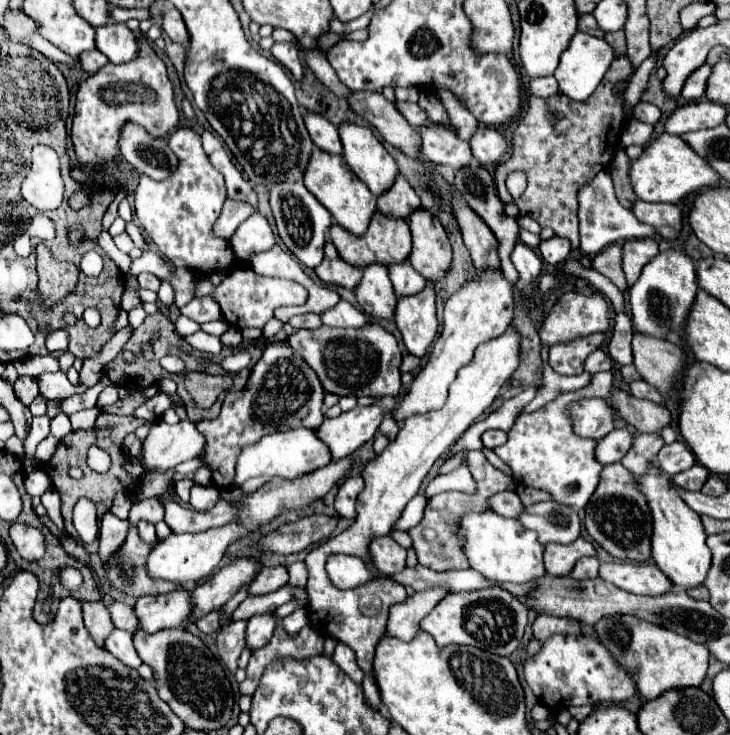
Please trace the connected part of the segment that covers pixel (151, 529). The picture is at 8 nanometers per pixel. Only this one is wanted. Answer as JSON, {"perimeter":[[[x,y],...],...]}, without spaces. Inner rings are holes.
{"perimeter":[[[137,522],[137,530],[139,530],[139,536],[143,540],[147,540],[149,544],[157,538],[155,536],[155,524],[151,524],[151,522]]]}

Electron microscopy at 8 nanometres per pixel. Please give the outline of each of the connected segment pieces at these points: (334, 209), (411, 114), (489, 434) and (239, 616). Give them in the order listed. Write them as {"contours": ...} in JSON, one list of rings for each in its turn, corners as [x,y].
{"contours":[[[[315,148],[311,154],[307,172],[305,172],[305,186],[331,212],[335,224],[343,226],[347,232],[351,232],[355,236],[363,236],[367,232],[367,226],[377,210],[375,208],[377,198],[371,196],[369,188],[355,174],[351,174],[351,168],[347,168],[347,164],[341,156],[327,154],[327,152],[321,152],[319,148]]],[[[395,100],[395,106],[399,106],[399,112],[405,116],[405,120],[411,124],[411,126],[423,126],[423,124],[429,124],[423,110],[415,104],[415,102],[399,102]]],[[[485,430],[483,436],[481,436],[481,440],[483,440],[485,448],[493,450],[493,448],[501,446],[507,440],[507,432],[503,432],[503,430]]],[[[285,584],[283,588],[263,594],[263,596],[247,596],[237,608],[235,608],[235,620],[249,620],[255,614],[273,614],[277,606],[289,602],[289,600],[297,600],[297,604],[301,608],[307,606],[307,590],[305,588],[293,588],[289,584]]]]}

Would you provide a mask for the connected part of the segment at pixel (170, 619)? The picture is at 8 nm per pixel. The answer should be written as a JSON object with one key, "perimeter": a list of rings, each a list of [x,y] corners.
{"perimeter":[[[177,590],[165,596],[141,596],[137,598],[133,608],[139,620],[137,630],[143,632],[181,626],[187,620],[187,614],[191,614],[187,590]]]}

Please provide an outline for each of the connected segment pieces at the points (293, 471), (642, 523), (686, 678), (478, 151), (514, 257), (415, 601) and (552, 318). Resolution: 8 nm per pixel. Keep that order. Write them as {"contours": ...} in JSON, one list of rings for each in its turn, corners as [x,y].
{"contours":[[[[293,428],[287,432],[277,432],[263,436],[263,440],[249,444],[241,450],[235,466],[235,478],[229,488],[225,488],[219,496],[225,500],[239,500],[251,492],[257,492],[261,486],[265,486],[271,478],[283,478],[283,480],[295,480],[303,474],[315,472],[331,462],[331,452],[327,446],[315,436],[311,428]]],[[[609,464],[603,468],[601,472],[601,482],[591,498],[591,504],[585,506],[585,528],[587,534],[601,546],[605,548],[611,556],[619,558],[619,560],[629,560],[629,562],[645,562],[651,556],[651,532],[653,532],[653,520],[651,520],[651,512],[647,506],[647,500],[643,496],[643,492],[639,492],[639,482],[637,478],[621,464]]],[[[605,616],[595,624],[595,634],[621,664],[633,672],[637,688],[645,700],[655,700],[667,690],[699,688],[707,674],[709,650],[705,644],[695,644],[667,628],[659,628],[635,616]]],[[[485,124],[477,126],[469,144],[471,144],[471,150],[473,150],[473,158],[479,160],[479,164],[483,164],[483,166],[497,164],[497,160],[507,150],[505,138],[495,128],[489,128]]],[[[519,242],[519,244],[515,244],[515,248],[511,252],[511,262],[513,262],[513,266],[517,268],[517,272],[521,276],[517,288],[519,290],[529,288],[541,272],[541,258],[531,248],[527,248],[523,242]]],[[[427,588],[427,592],[415,592],[405,602],[391,606],[385,634],[395,636],[403,642],[413,640],[419,632],[421,618],[425,618],[443,596],[447,596],[443,588]]],[[[565,292],[559,296],[557,304],[545,318],[539,336],[547,346],[551,346],[579,336],[589,336],[593,332],[607,332],[607,328],[609,328],[609,310],[605,298],[599,292],[595,292],[593,296],[583,296],[579,292]]]]}

